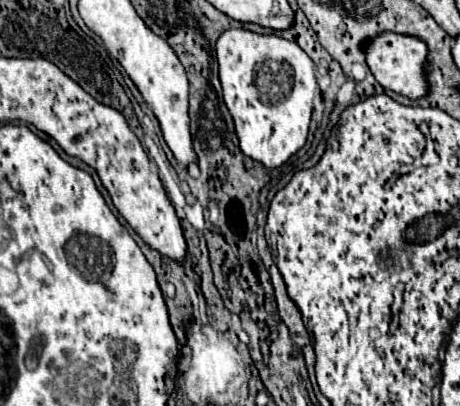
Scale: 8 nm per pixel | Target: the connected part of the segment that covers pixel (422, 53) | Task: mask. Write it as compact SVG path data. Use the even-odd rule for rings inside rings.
M379 32L369 40L365 46L365 62L375 76L375 80L387 88L393 90L401 96L407 98L425 98L429 94L429 84L427 84L427 66L429 66L429 48L427 42L419 36L409 36L409 34L399 34L399 32Z

